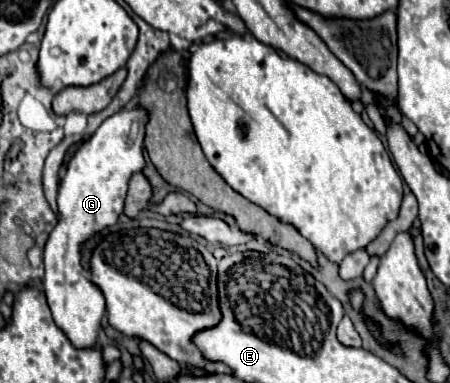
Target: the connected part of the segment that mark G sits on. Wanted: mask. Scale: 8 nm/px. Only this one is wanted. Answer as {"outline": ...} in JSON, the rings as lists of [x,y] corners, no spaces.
{"outline":[[[135,106],[133,110],[123,108],[121,112],[109,116],[69,160],[67,172],[59,184],[59,222],[45,244],[43,290],[57,326],[77,348],[89,348],[97,344],[99,324],[105,314],[103,292],[97,288],[97,284],[93,284],[89,276],[83,274],[81,246],[93,234],[99,234],[101,230],[117,222],[123,212],[129,178],[133,172],[139,172],[145,166],[143,142],[137,138],[133,146],[127,146],[127,136],[133,128],[133,122],[145,126],[147,112]]]}

